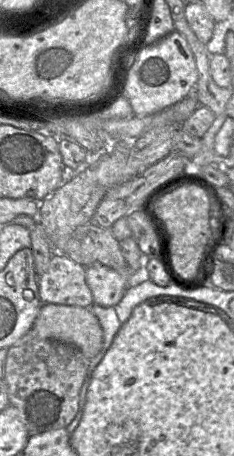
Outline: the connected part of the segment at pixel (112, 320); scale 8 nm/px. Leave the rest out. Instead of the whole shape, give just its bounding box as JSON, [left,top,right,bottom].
[66,303,122,435]

